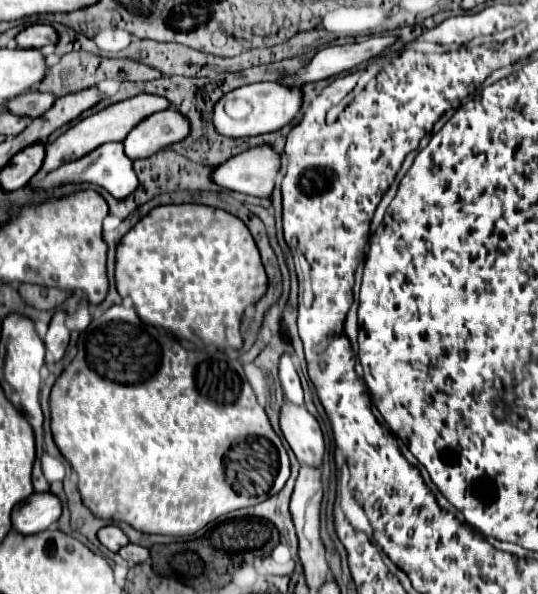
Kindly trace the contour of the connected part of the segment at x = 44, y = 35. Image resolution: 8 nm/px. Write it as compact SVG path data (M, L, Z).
M31 25L17 35L17 47L21 49L41 49L45 45L55 45L55 43L57 43L57 33L49 25Z

